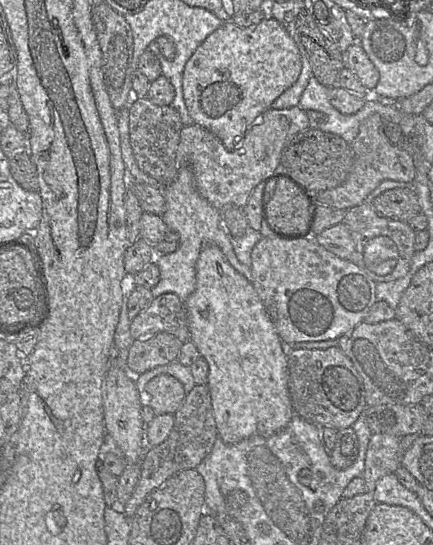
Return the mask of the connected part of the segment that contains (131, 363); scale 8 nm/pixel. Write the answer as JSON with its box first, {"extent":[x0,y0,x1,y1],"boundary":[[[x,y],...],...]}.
{"extent":[127,332,183,375],"boundary":[[[167,332],[140,337],[133,341],[127,356],[127,370],[134,375],[156,366],[177,360],[183,345],[177,337]]]}

